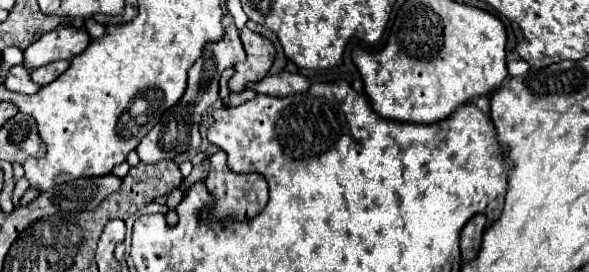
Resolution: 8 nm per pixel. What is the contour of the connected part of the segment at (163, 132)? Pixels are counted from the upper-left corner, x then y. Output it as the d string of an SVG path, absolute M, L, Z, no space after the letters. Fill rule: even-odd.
M228 25L226 31L224 31L224 37L218 41L218 43L210 43L206 49L204 49L204 55L192 65L192 69L188 71L188 87L182 95L182 99L170 107L162 117L160 121L152 127L152 131L140 141L138 145L138 155L140 155L140 161L146 163L146 165L154 165L162 159L174 159L186 151L196 151L202 143L202 137L200 137L200 123L202 123L202 115L218 101L218 91L220 91L220 85L218 85L218 77L224 69L228 67L234 67L236 63L244 61L246 59L246 51L240 43L240 35L238 35L238 29L234 25Z

